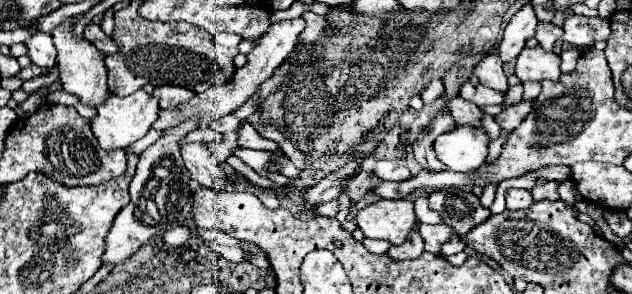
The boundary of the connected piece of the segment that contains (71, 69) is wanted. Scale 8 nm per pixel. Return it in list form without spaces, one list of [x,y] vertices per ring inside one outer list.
[[[68,18],[52,31],[52,39],[54,39],[54,45],[58,49],[58,67],[60,67],[60,77],[58,79],[64,87],[64,91],[76,95],[82,105],[98,107],[100,103],[104,103],[104,99],[108,99],[108,95],[112,95],[108,91],[108,83],[106,83],[104,55],[92,43],[74,39],[73,27],[77,23],[77,19]]]

